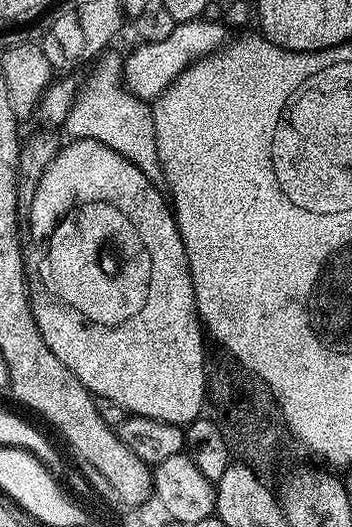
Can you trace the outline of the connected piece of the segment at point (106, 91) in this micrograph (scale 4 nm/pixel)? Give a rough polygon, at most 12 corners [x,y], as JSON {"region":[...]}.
{"region":[[120,54],[78,86],[66,136],[93,139],[162,182],[151,105]]}

